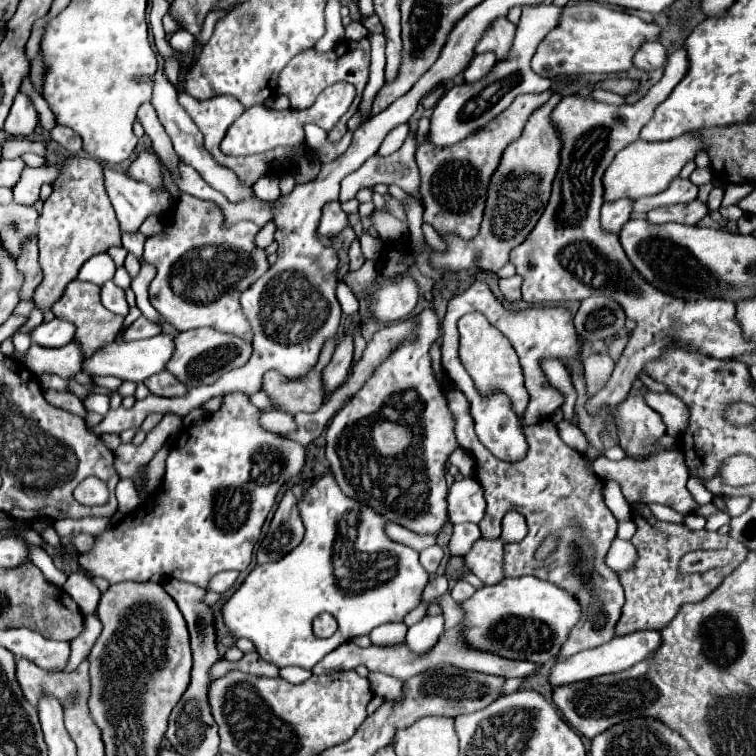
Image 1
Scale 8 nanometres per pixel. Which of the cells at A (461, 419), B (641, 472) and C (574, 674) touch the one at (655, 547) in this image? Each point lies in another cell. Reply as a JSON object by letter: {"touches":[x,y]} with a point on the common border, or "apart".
{"A":{"touches":[622,605]},"B":{"touches":[638,502]},"C":{"touches":[636,630]}}

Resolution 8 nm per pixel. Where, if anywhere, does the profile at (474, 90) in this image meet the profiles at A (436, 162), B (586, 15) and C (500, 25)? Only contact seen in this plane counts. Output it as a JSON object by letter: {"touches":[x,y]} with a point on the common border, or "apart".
{"A":{"touches":[487,122]},"B":{"touches":[537,47]},"C":{"touches":[510,45]}}

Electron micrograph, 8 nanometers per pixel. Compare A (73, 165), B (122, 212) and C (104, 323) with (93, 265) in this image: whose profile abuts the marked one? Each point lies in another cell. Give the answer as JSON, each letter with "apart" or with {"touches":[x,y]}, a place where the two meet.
{"A":{"touches":[87,260]},"B":"apart","C":{"touches":[88,281]}}

